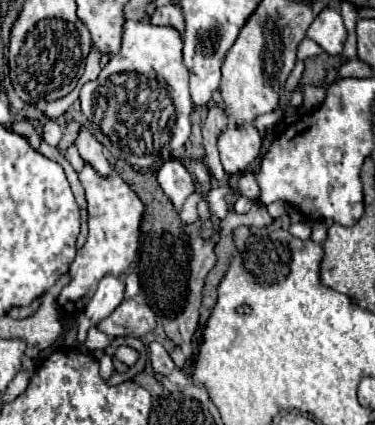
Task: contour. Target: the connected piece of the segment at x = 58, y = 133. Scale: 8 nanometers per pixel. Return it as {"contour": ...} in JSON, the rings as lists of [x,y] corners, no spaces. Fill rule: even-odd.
{"contour":[[[49,120],[49,122],[43,124],[43,140],[45,140],[47,144],[57,146],[59,140],[61,140],[61,136],[63,136],[63,130],[61,130],[61,126],[59,126],[57,122]]]}

